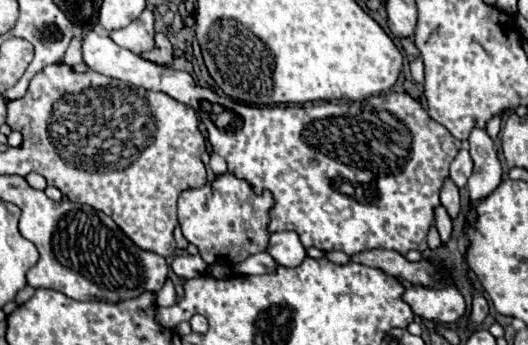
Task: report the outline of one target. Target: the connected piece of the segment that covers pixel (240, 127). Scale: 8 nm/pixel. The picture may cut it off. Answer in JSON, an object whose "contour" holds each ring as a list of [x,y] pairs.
{"contour":[[[95,30],[89,32],[83,38],[83,62],[91,70],[95,70],[99,74],[105,74],[109,78],[117,78],[117,80],[129,82],[133,86],[141,86],[145,90],[165,92],[171,98],[175,98],[177,102],[191,106],[197,112],[199,118],[205,118],[205,126],[207,126],[207,132],[209,132],[209,142],[211,142],[213,150],[227,160],[229,172],[233,172],[239,178],[245,178],[253,186],[255,192],[261,192],[263,188],[267,188],[273,194],[275,206],[271,208],[269,232],[295,230],[299,234],[299,238],[301,238],[305,248],[313,246],[313,248],[319,248],[323,252],[341,250],[341,252],[345,252],[349,256],[359,254],[359,252],[367,252],[367,250],[373,250],[373,248],[389,248],[389,250],[397,250],[399,254],[407,254],[409,250],[423,252],[427,248],[427,232],[429,232],[429,226],[435,222],[433,208],[439,204],[439,188],[443,184],[443,178],[449,174],[449,164],[457,156],[457,152],[461,148],[461,142],[457,138],[453,138],[451,132],[443,124],[431,120],[431,116],[425,112],[425,108],[417,100],[413,100],[409,94],[405,94],[405,92],[387,92],[387,94],[379,94],[379,96],[371,96],[367,100],[347,102],[347,104],[341,104],[341,102],[339,104],[335,104],[335,102],[317,102],[317,104],[303,104],[303,106],[263,106],[263,108],[249,106],[249,104],[241,104],[237,100],[231,100],[229,96],[219,96],[211,88],[199,86],[191,78],[191,74],[187,74],[187,72],[179,72],[179,70],[173,70],[169,66],[151,64],[149,60],[143,60],[139,54],[135,54],[135,52],[131,52],[127,48],[117,46],[109,36],[101,36]]]}

